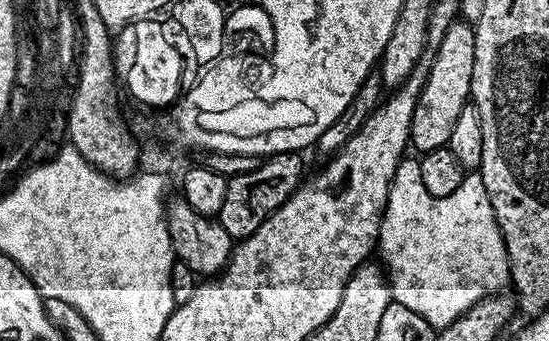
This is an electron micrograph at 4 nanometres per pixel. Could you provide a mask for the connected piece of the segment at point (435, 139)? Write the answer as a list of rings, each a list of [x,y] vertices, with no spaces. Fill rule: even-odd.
[[[464,20],[453,22],[432,54],[433,62],[428,63],[429,75],[415,104],[415,116],[411,116],[409,129],[412,149],[417,149],[421,154],[448,146],[455,120],[459,120],[459,112],[463,112],[470,101],[471,76],[475,68],[474,27]]]

